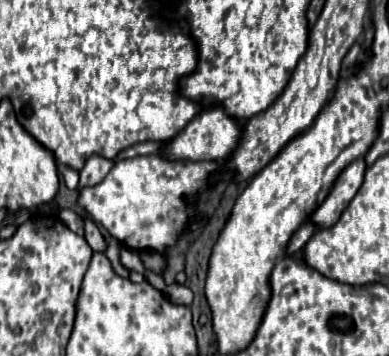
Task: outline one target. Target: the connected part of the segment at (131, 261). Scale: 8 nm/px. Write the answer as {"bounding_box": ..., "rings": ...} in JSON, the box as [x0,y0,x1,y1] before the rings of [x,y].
{"bounding_box":[120,247,146,273],"rings":[[[124,247],[124,255],[120,255],[120,263],[126,269],[130,269],[130,271],[138,271],[138,273],[144,273],[146,271],[144,265],[142,265],[142,261],[140,261],[140,257],[138,257],[138,253],[136,251],[130,251],[128,247]]]}

